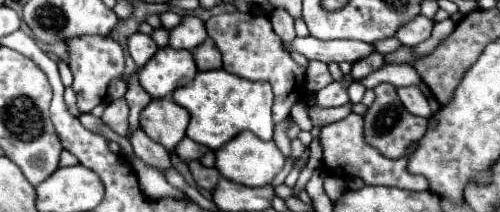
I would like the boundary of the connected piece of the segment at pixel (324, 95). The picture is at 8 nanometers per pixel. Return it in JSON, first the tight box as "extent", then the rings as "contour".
{"extent":[316,74,352,106],"contour":[[[344,74],[342,80],[334,80],[332,84],[328,84],[326,88],[322,88],[320,92],[316,92],[316,104],[318,106],[342,106],[342,104],[348,104],[348,86],[352,82],[352,74]]]}

